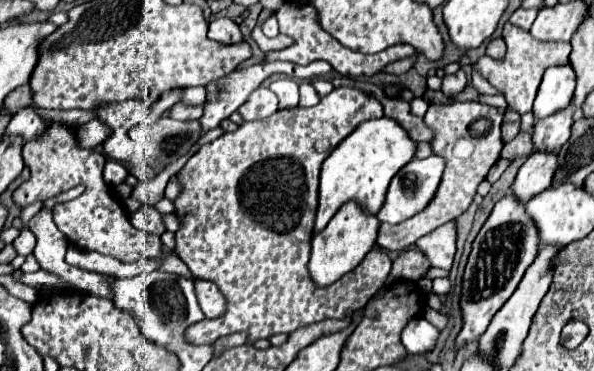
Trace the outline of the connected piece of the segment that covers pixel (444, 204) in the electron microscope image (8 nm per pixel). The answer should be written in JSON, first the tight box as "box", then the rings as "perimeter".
{"box":[377,101,505,251],"perimeter":[[[453,101],[453,103],[441,103],[441,105],[431,103],[429,105],[423,121],[433,131],[433,139],[429,141],[433,155],[439,155],[445,159],[445,171],[441,177],[441,185],[435,193],[435,197],[431,199],[431,203],[423,211],[413,215],[411,219],[403,221],[399,225],[381,223],[377,243],[383,249],[403,251],[403,249],[415,245],[415,241],[419,237],[457,219],[471,205],[477,185],[487,177],[489,169],[499,159],[501,147],[503,147],[503,143],[501,143],[503,113],[505,113],[503,109],[481,105],[475,101],[465,101],[465,103]]]}

